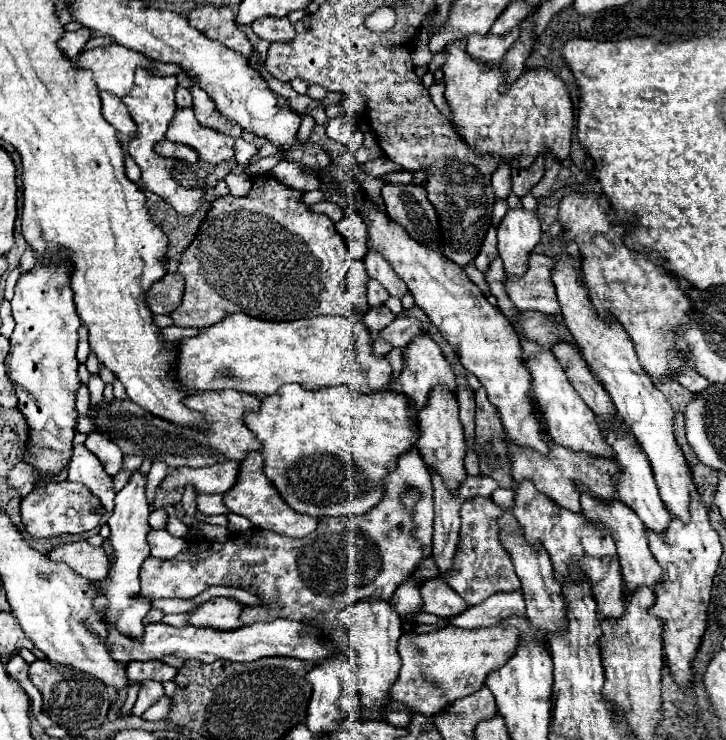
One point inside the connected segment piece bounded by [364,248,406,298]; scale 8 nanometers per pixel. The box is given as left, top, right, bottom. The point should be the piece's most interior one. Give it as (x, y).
(377, 266)

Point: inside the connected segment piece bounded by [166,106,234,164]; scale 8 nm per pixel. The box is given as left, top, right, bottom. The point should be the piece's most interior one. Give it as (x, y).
(213, 146)

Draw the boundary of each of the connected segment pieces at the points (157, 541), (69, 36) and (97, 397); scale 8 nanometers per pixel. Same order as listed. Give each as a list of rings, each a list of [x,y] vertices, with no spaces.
[[[150,530],[148,544],[150,544],[150,554],[162,560],[172,558],[184,552],[184,548],[188,548],[184,538],[174,538],[172,534],[168,534],[168,530]]]
[[[80,28],[76,32],[66,32],[62,36],[62,40],[60,40],[60,48],[66,52],[66,56],[74,58],[84,50],[84,46],[86,46],[86,42],[90,38],[92,38],[92,30],[90,28]]]
[[[90,376],[88,380],[88,390],[90,390],[90,398],[92,404],[98,404],[102,400],[102,392],[104,392],[104,382],[100,376]]]

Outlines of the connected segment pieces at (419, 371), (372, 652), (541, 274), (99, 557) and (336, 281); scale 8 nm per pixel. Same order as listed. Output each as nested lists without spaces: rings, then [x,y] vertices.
[[[422,332],[414,336],[404,348],[402,362],[402,392],[416,404],[416,408],[426,404],[426,396],[436,384],[450,386],[456,392],[450,362],[444,358],[440,346],[432,340],[430,334]]]
[[[366,598],[340,610],[338,618],[346,626],[350,634],[350,646],[356,652],[354,660],[358,666],[358,694],[364,708],[364,718],[376,720],[380,708],[390,702],[388,686],[392,686],[392,680],[396,680],[396,672],[400,670],[400,656],[396,656],[396,640],[402,636],[400,616],[396,614],[390,600]]]
[[[530,254],[528,268],[522,276],[506,274],[504,280],[506,294],[520,312],[522,310],[538,310],[542,314],[560,312],[550,272],[552,272],[550,256]]]
[[[66,542],[54,546],[48,556],[66,562],[76,574],[90,582],[102,580],[108,574],[108,556],[102,548],[92,548],[88,542]]]
[[[270,174],[254,176],[252,188],[246,196],[238,198],[228,194],[216,198],[200,224],[196,238],[182,254],[184,256],[180,258],[178,272],[186,280],[186,292],[182,304],[170,314],[176,326],[204,328],[234,312],[244,312],[262,320],[298,320],[320,314],[352,314],[344,312],[344,306],[340,304],[346,288],[346,274],[342,270],[346,262],[344,238],[340,238],[340,232],[326,214],[310,210],[310,206],[302,200],[300,190],[286,186]]]

